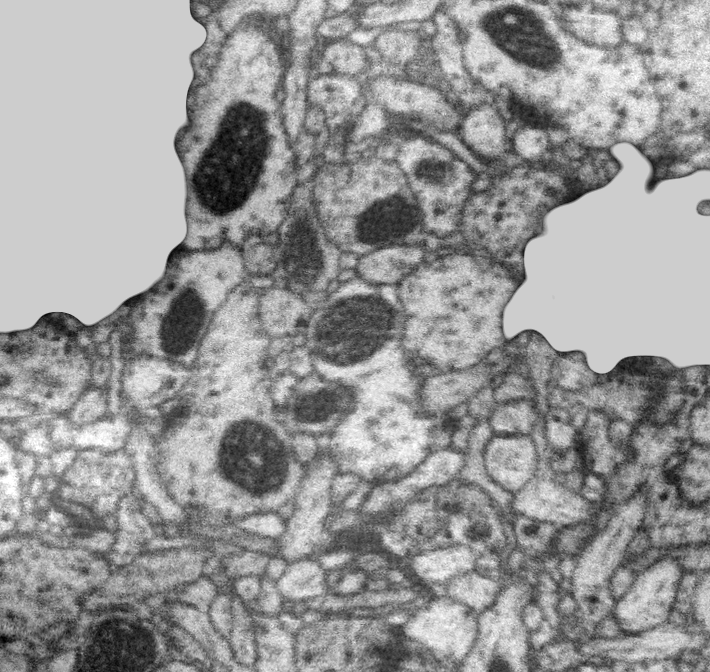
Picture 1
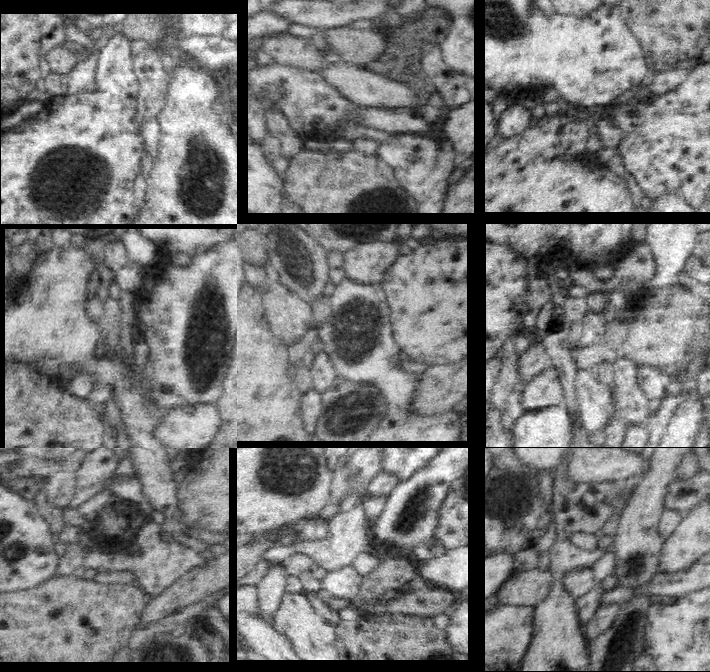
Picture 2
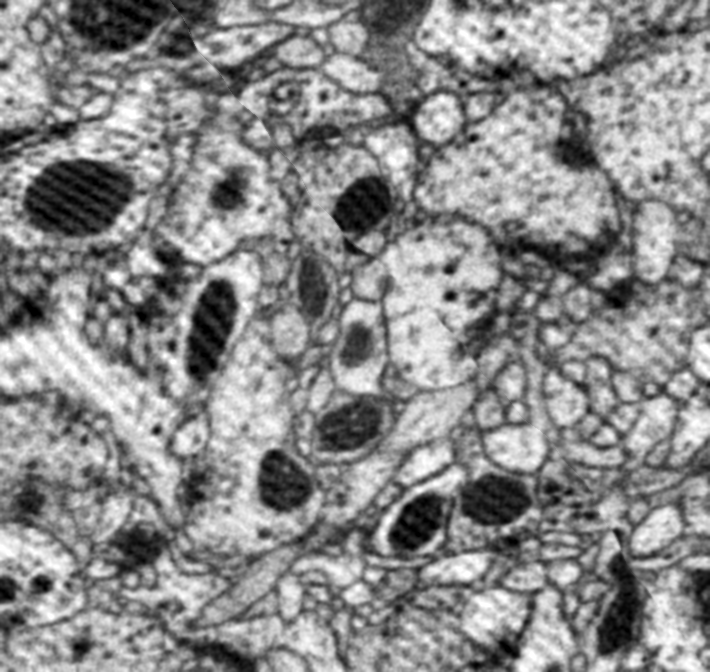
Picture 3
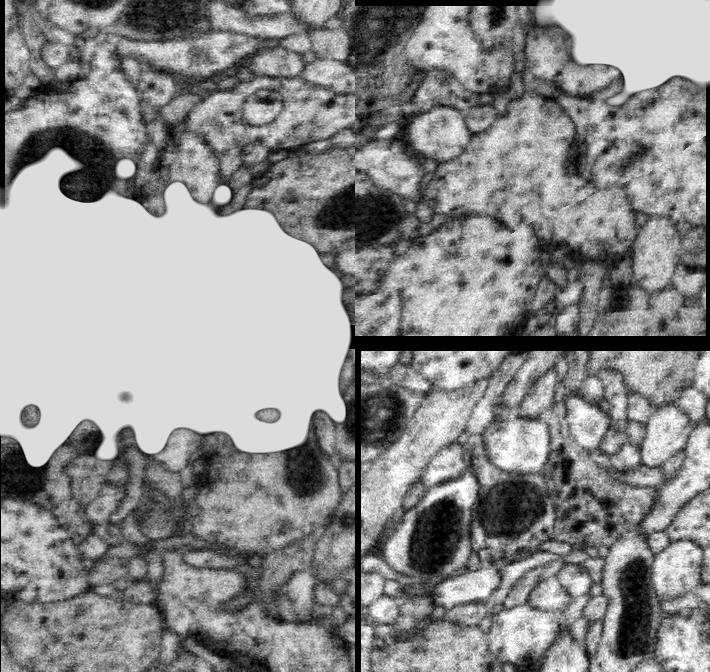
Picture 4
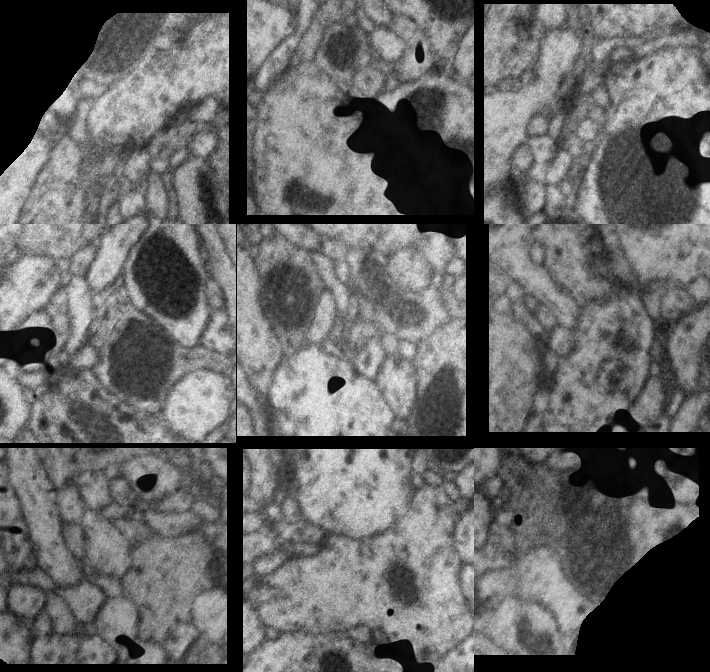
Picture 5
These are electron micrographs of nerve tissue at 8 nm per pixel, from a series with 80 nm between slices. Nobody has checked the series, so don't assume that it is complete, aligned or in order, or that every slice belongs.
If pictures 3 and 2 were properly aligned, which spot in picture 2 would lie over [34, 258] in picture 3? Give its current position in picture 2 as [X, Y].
[35, 240]

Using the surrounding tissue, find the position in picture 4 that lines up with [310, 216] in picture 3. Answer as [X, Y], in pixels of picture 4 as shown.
[270, 197]

